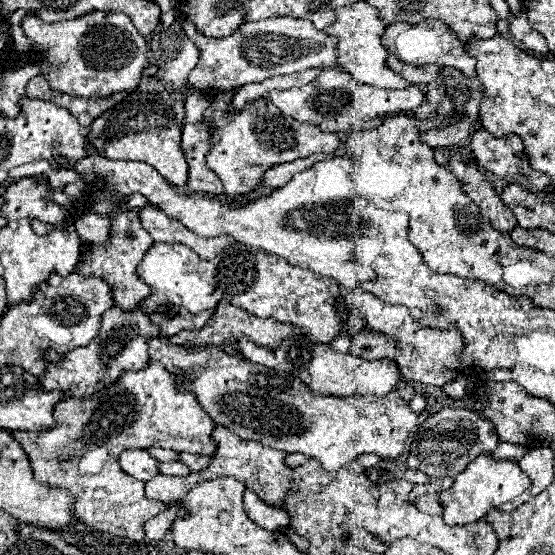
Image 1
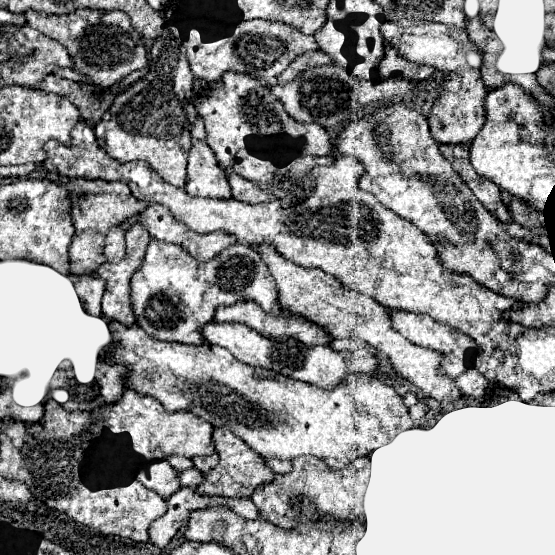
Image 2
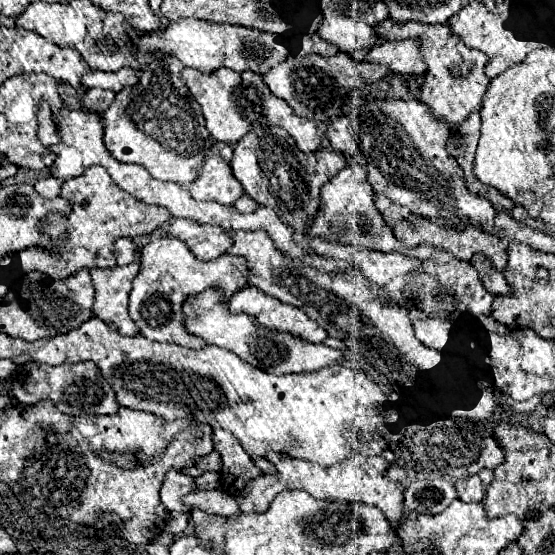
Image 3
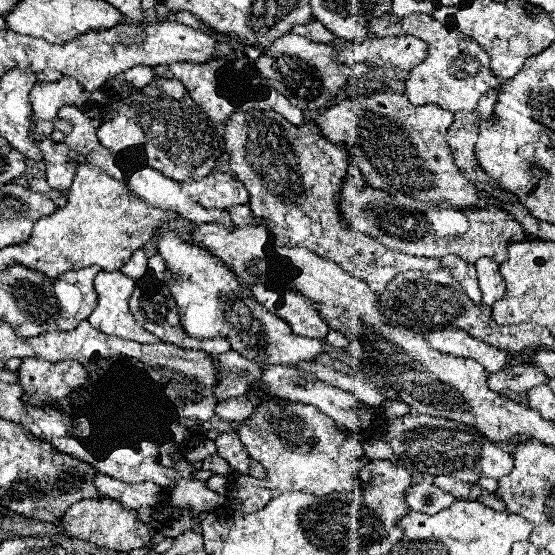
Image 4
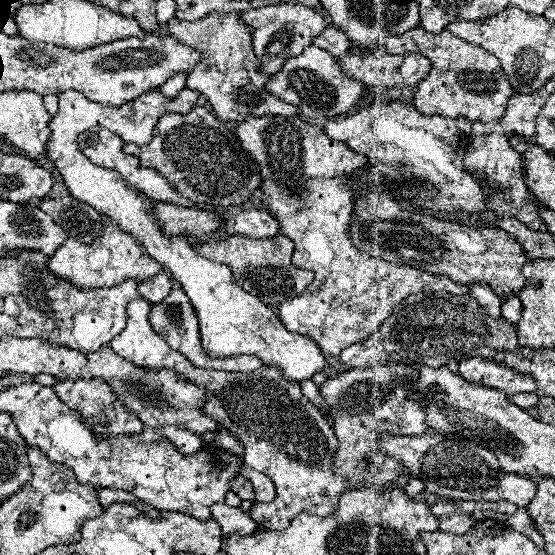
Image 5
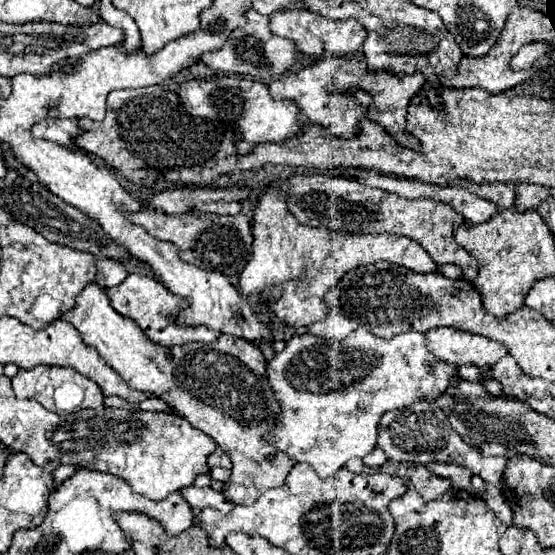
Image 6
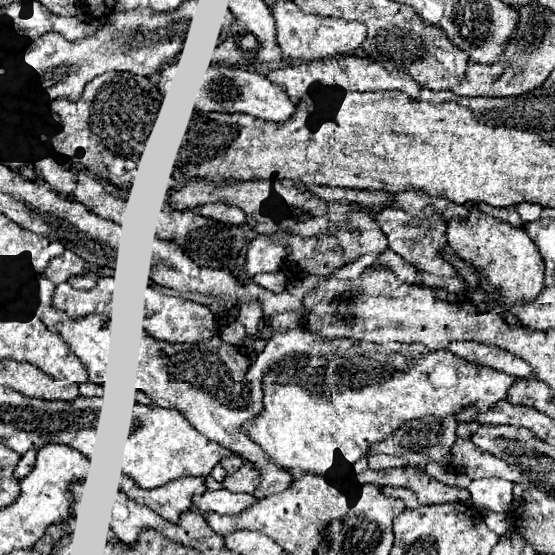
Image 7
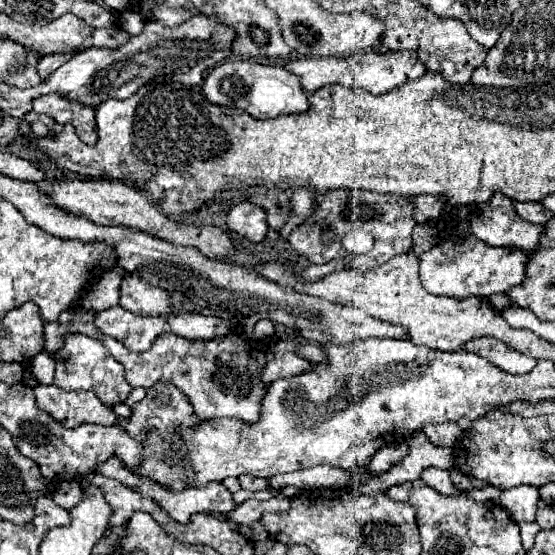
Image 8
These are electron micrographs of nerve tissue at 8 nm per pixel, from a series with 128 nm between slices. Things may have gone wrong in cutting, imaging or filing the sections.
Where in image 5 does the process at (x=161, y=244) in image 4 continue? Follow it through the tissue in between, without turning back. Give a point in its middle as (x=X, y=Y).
(x=232, y=323)

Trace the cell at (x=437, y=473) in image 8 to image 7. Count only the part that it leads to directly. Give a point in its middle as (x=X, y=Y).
(x=434, y=493)

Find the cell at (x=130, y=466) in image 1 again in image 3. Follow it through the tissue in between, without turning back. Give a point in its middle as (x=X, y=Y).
(x=176, y=486)

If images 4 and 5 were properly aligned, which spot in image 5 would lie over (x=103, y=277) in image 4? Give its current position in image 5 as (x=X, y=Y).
(x=125, y=296)

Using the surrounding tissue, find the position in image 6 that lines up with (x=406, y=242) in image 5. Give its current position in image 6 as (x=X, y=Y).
(x=361, y=212)

